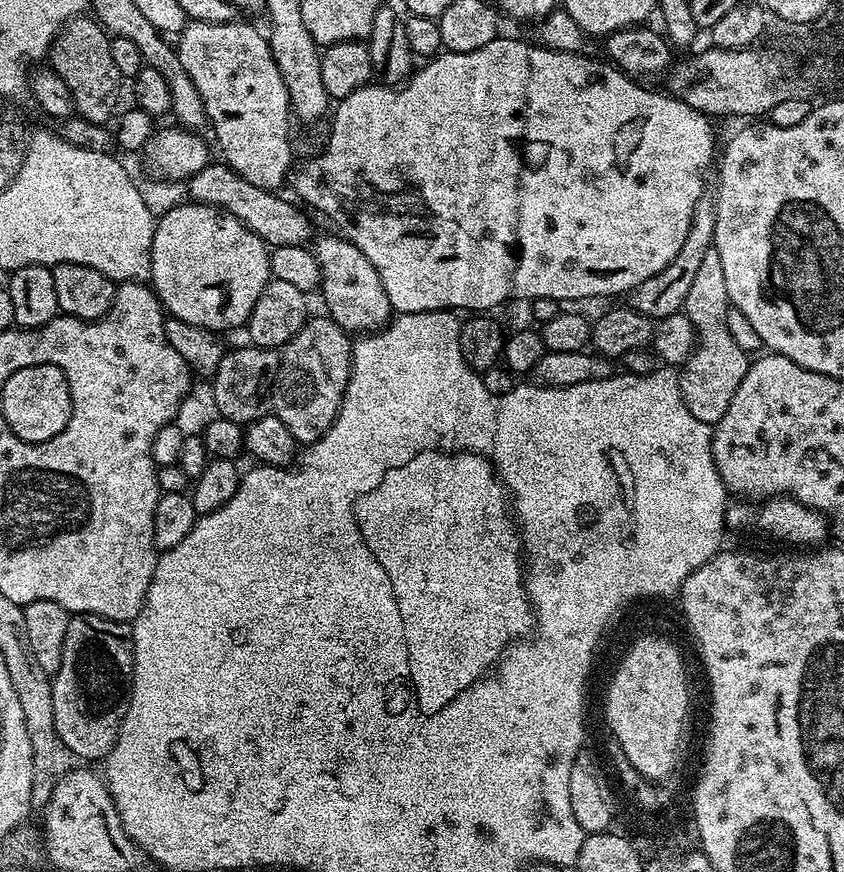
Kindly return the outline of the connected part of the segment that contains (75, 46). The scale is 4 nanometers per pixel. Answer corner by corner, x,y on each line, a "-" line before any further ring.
91,15
73,16
61,28
50,49
50,66
66,82
75,115
92,123
107,125
116,108
116,91
122,85
118,66
110,54
110,36

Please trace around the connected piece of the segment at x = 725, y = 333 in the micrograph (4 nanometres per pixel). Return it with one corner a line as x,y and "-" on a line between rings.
713,247
704,255
694,283
690,286
690,294
686,294
682,311
694,326
696,346
678,372
678,387
686,402
686,410
690,410
698,422
706,422
709,426
715,426
722,414
726,414
734,393
738,391
738,386
742,386
742,378
746,378
750,363
749,353
744,352
734,338
730,338
730,330
726,326
729,307
722,258
718,258
718,250

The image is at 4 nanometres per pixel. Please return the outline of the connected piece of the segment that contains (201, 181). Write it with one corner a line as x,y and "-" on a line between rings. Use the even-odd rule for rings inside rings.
209,162
198,174
187,181
186,187
193,201
198,204
209,204
228,212
238,222
242,222
258,238
262,238
269,249
278,246
307,245
313,239
312,224
308,221
307,211
299,212
288,200
283,200
276,192
267,192
254,182
246,182
233,168
223,162

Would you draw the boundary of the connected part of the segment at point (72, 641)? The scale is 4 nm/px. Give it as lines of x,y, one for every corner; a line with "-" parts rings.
89,612
73,615
69,619
66,626
66,642
62,646
62,666
52,676
52,693
54,694
54,730
58,730
58,738
72,751
73,757
80,759
81,756
84,759
81,761
84,762
92,762
88,760
97,760
97,762
100,762
110,754
110,750
116,741
118,730
122,726
122,718
128,709
128,698
132,690
132,671
134,670
133,650
132,629
127,623
118,620
107,620

